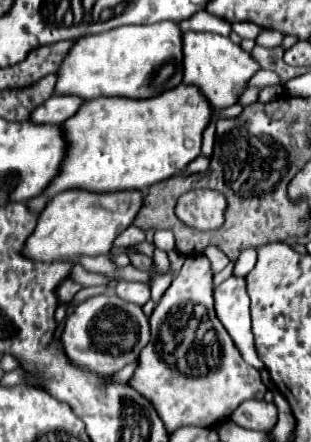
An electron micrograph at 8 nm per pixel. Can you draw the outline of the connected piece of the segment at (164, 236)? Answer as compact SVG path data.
M157 230L155 232L155 246L163 252L169 252L169 250L175 250L175 238L171 232L163 232L163 230Z

